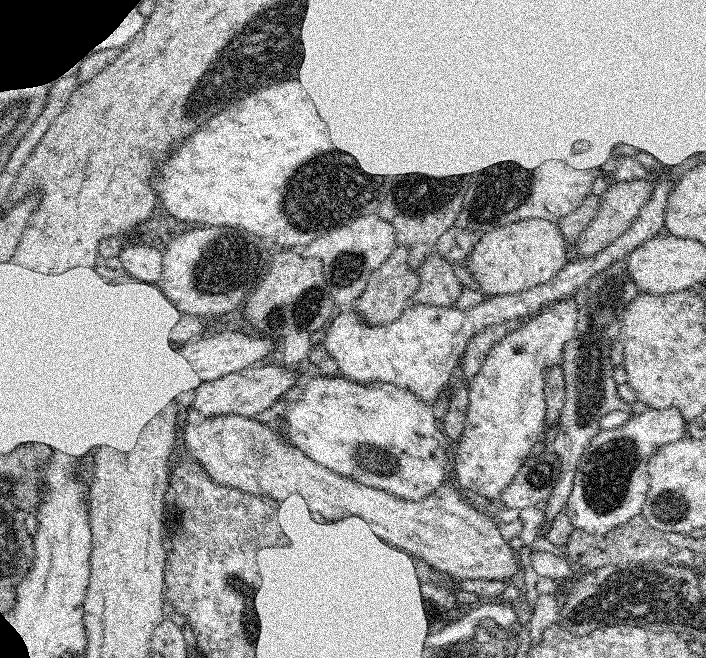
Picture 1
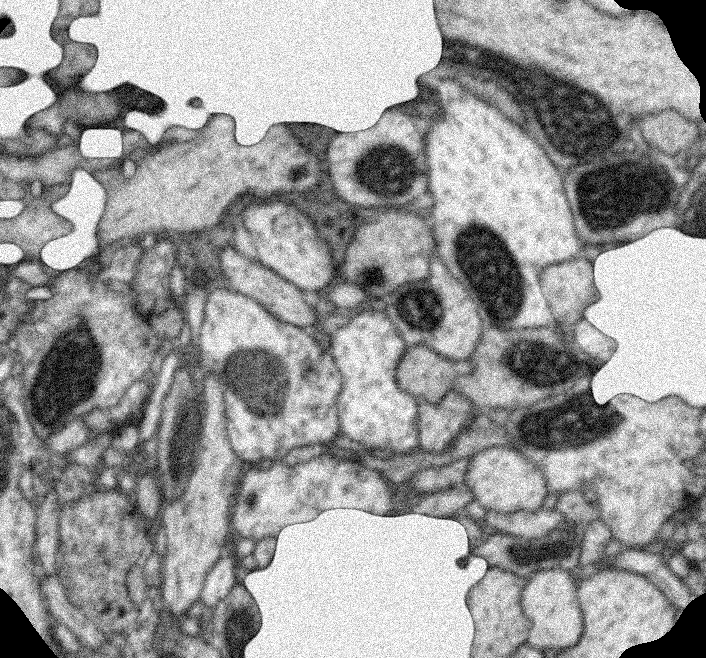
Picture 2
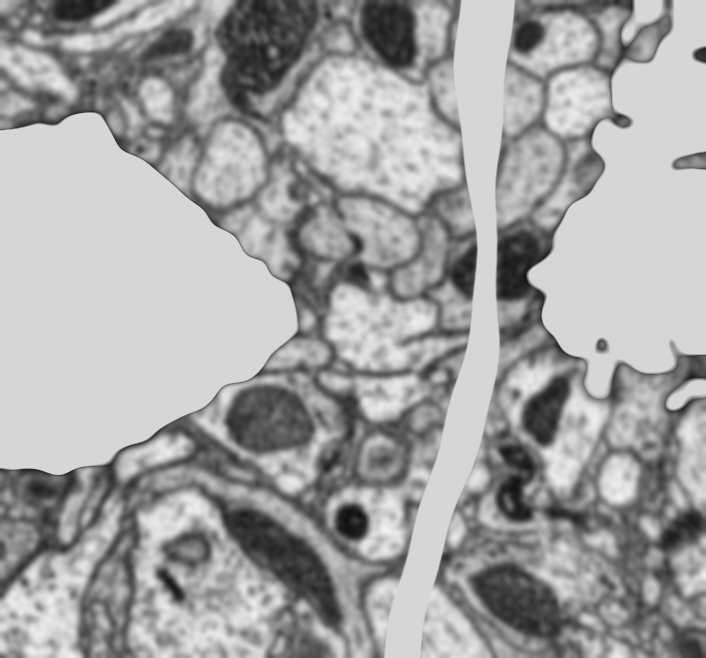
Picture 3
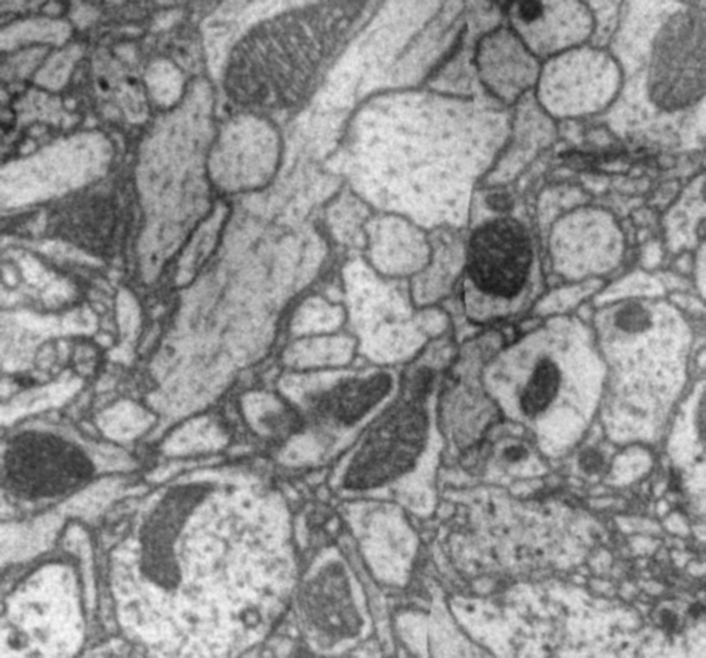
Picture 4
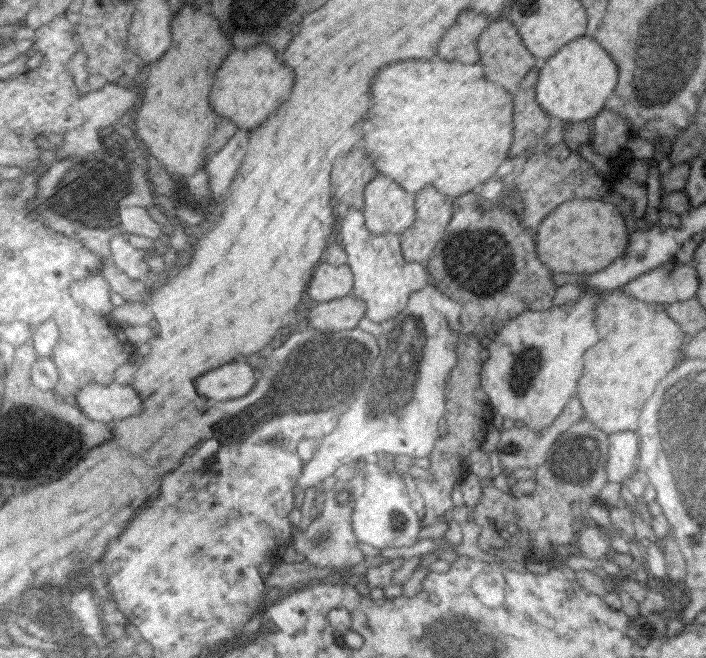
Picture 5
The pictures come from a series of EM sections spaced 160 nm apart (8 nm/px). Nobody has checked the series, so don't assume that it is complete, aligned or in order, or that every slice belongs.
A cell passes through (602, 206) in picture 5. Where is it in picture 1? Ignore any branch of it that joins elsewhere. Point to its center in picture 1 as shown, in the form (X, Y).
(518, 256)

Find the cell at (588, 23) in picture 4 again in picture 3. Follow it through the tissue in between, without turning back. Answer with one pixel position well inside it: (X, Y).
(550, 40)

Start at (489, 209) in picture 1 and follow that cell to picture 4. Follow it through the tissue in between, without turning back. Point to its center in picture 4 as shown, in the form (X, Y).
(671, 56)

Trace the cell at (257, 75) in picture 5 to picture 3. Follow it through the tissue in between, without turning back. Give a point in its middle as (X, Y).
(233, 167)

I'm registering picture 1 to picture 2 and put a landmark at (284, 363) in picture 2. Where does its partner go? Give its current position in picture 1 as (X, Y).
(334, 411)

